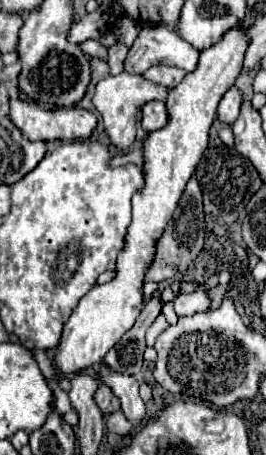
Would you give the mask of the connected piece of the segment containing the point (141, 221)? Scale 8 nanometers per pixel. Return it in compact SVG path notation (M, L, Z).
M244 23L240 27L226 31L226 35L222 35L222 39L214 47L202 49L198 67L168 93L166 109L170 119L166 127L152 131L142 139L144 187L132 195L132 223L126 231L126 243L116 261L116 275L112 281L104 285L94 285L80 299L70 321L64 325L58 353L54 357L60 373L78 373L92 367L94 363L100 363L104 355L138 319L144 305L144 275L154 263L156 243L162 237L162 231L166 229L168 221L172 219L182 191L194 175L204 149L208 147L208 129L216 119L216 107L222 95L234 85L236 77L240 75L248 45L250 37L246 33Z

